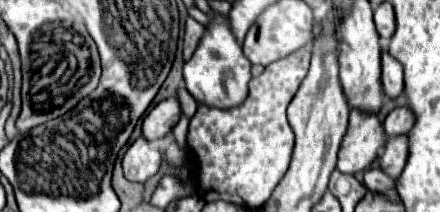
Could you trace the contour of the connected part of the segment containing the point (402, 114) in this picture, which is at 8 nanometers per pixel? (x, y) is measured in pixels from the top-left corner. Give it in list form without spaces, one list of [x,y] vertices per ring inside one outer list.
[[[395,108],[393,112],[389,112],[389,116],[383,122],[385,134],[387,136],[399,136],[399,134],[407,134],[409,128],[413,126],[413,114],[409,112],[409,108]]]

